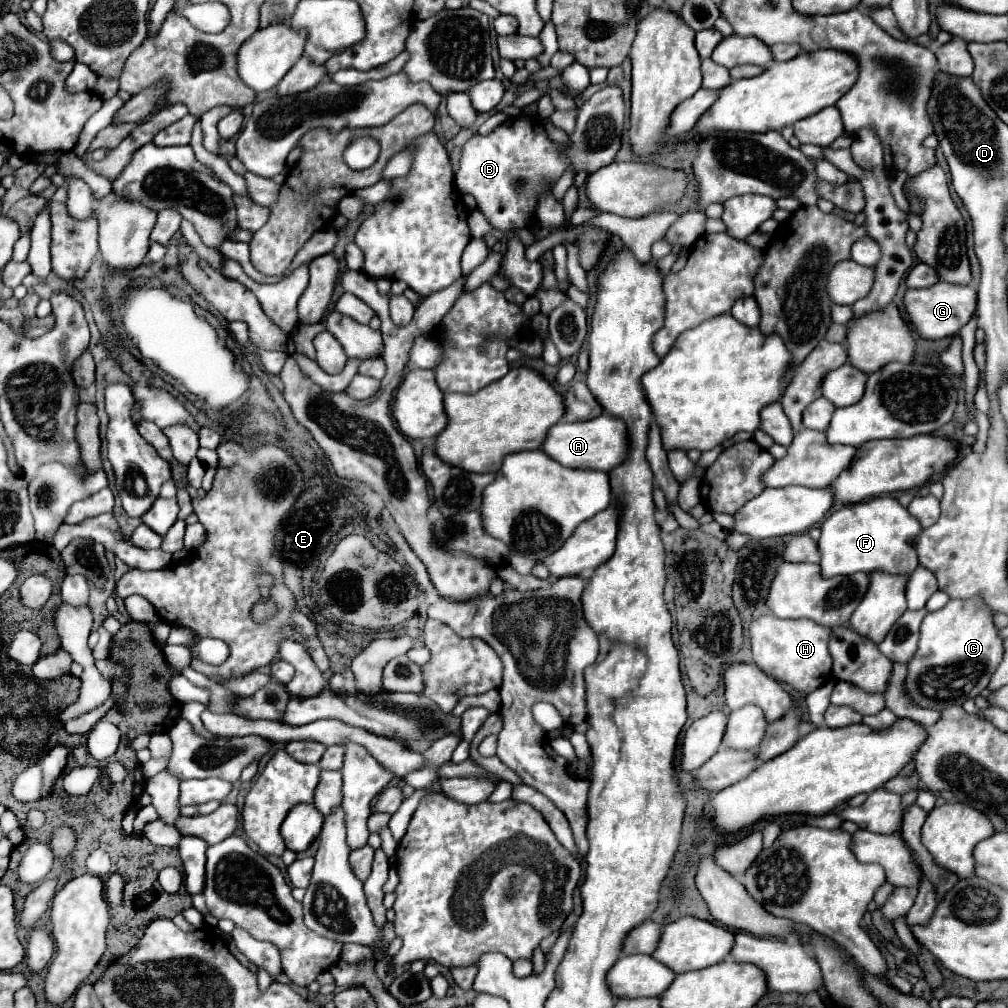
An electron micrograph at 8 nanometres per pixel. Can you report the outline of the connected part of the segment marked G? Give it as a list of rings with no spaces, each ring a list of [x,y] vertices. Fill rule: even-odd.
[[[938,282],[930,288],[908,290],[904,296],[904,306],[908,312],[908,320],[918,332],[918,336],[928,340],[940,340],[958,334],[960,328],[970,322],[970,318],[976,312],[976,288],[972,284],[958,286],[958,284]]]

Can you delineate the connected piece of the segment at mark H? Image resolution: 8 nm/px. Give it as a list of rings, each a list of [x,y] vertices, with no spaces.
[[[766,614],[762,618],[754,618],[754,622],[750,624],[750,644],[754,662],[758,662],[758,666],[762,666],[762,670],[772,678],[782,680],[804,694],[814,692],[830,680],[832,658],[828,652],[828,640],[830,628],[804,618],[782,620],[774,614]]]

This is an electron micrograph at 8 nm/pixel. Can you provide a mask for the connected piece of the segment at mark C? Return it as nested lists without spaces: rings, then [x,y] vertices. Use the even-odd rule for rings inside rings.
[[[970,598],[970,600],[950,600],[942,610],[926,614],[922,626],[920,626],[920,640],[918,650],[914,658],[908,662],[908,676],[904,680],[906,694],[912,698],[912,702],[920,708],[932,708],[932,710],[944,710],[950,706],[958,706],[966,698],[976,698],[990,682],[994,670],[998,668],[1002,660],[1002,638],[998,636],[998,628],[992,622],[994,614],[986,610],[982,598]]]

